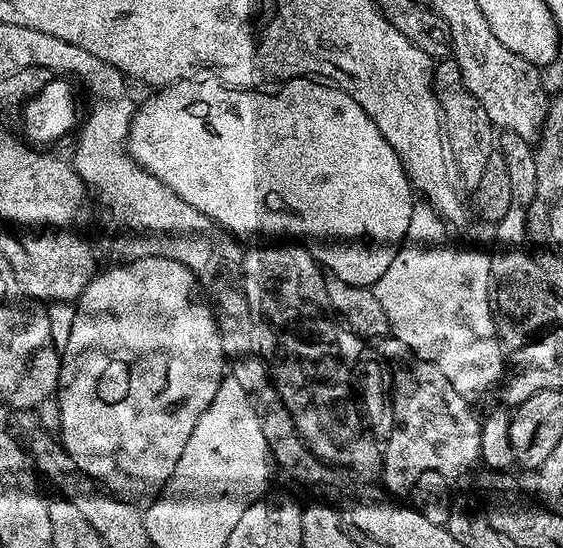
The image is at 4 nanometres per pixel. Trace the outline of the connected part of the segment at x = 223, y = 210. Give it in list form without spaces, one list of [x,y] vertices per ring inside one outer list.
[[[310,77],[283,82],[277,88],[279,91],[275,95],[269,95],[269,90],[266,89],[228,87],[221,81],[198,82],[197,78],[193,78],[183,79],[180,83],[171,83],[169,87],[150,93],[143,103],[141,100],[137,104],[134,121],[130,125],[130,132],[126,138],[128,154],[144,170],[152,173],[152,177],[164,181],[164,185],[168,185],[168,189],[172,189],[176,197],[192,205],[192,209],[200,209],[200,213],[214,220],[217,226],[229,231],[231,235],[235,237],[278,235],[274,237],[297,237],[311,244],[318,243],[318,248],[315,246],[312,254],[333,278],[344,281],[348,285],[373,288],[374,283],[380,281],[380,277],[384,277],[388,265],[392,265],[392,257],[396,257],[396,253],[402,247],[402,242],[406,240],[408,221],[412,221],[412,209],[416,202],[416,195],[410,186],[410,178],[406,176],[406,171],[402,167],[400,157],[394,152],[392,145],[384,141],[372,117],[368,117],[368,113],[364,113],[364,109],[360,109],[358,102],[346,91],[341,91],[329,82],[315,81]]]

